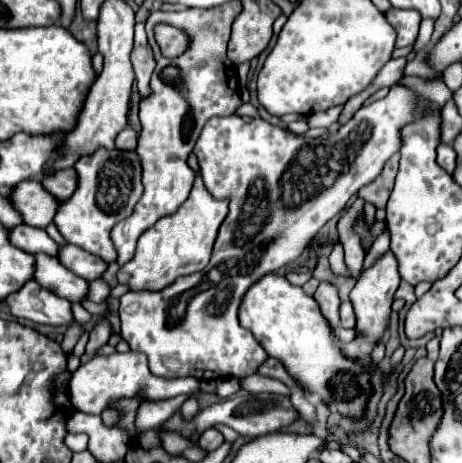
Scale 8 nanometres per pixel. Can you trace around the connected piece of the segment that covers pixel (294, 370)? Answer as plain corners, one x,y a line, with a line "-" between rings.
265,274
245,292
239,306
239,324
253,332
269,356
285,364
293,378
303,386
305,394
327,400
329,386
333,386
331,382
337,374
353,374
353,366
363,370
361,362
349,362
349,358
341,358
337,336
329,332
329,324
325,318
321,318
317,302
299,286
291,286
281,274

